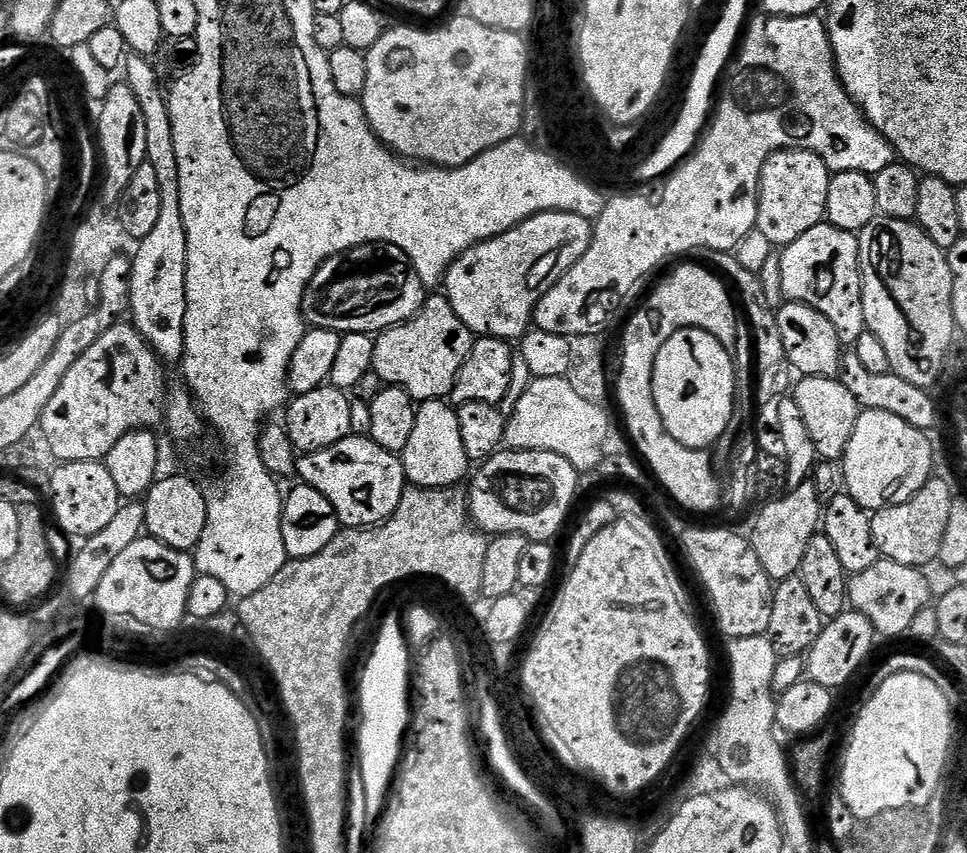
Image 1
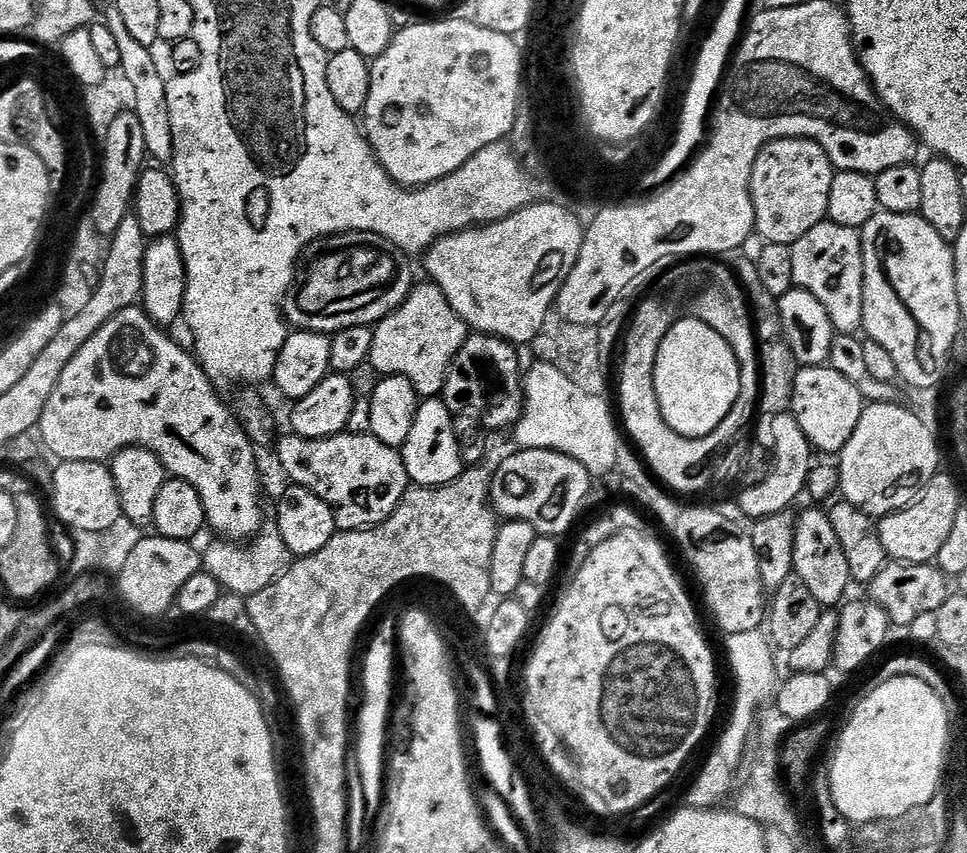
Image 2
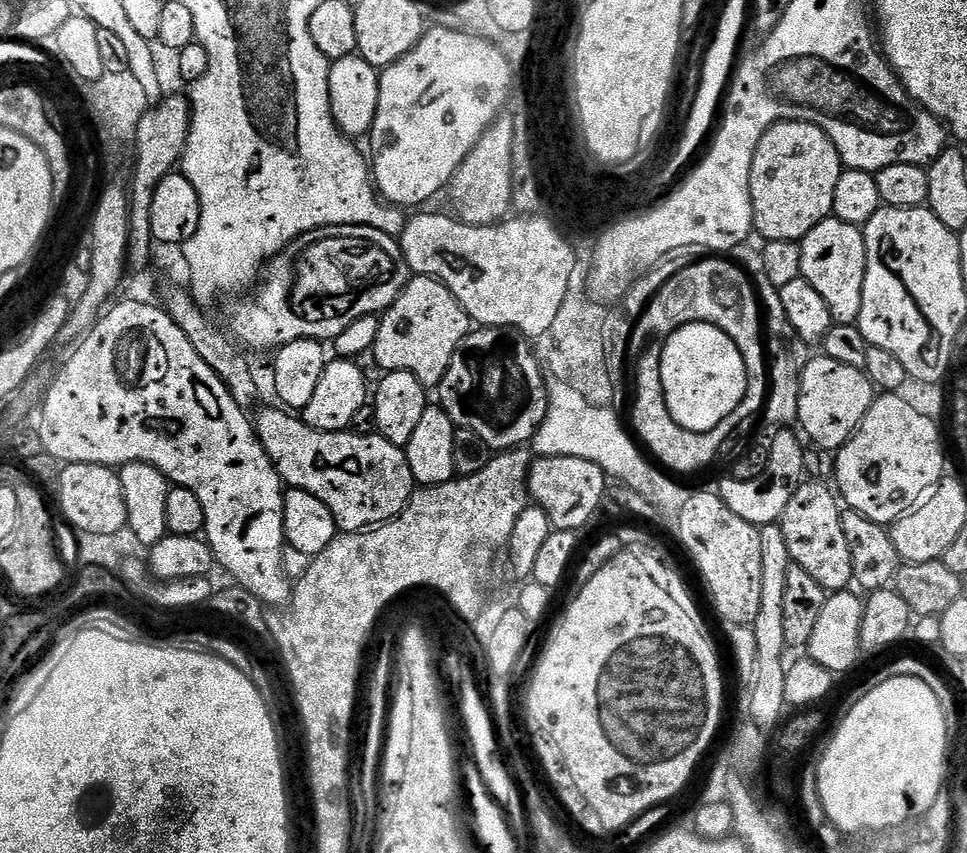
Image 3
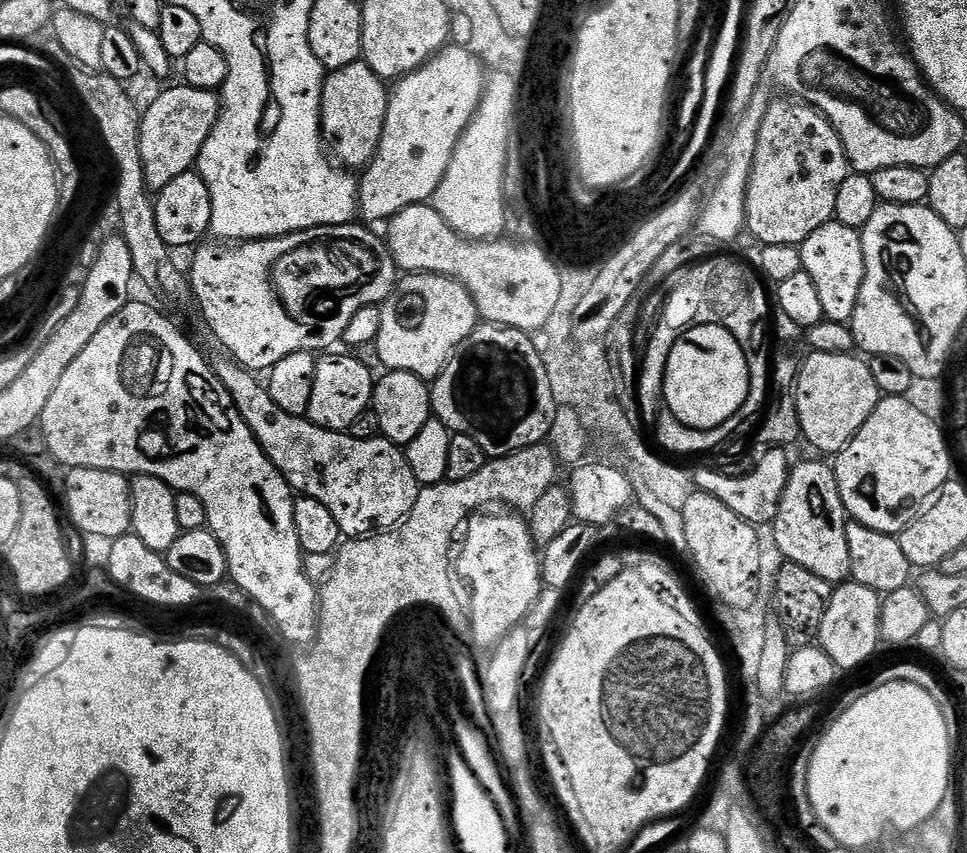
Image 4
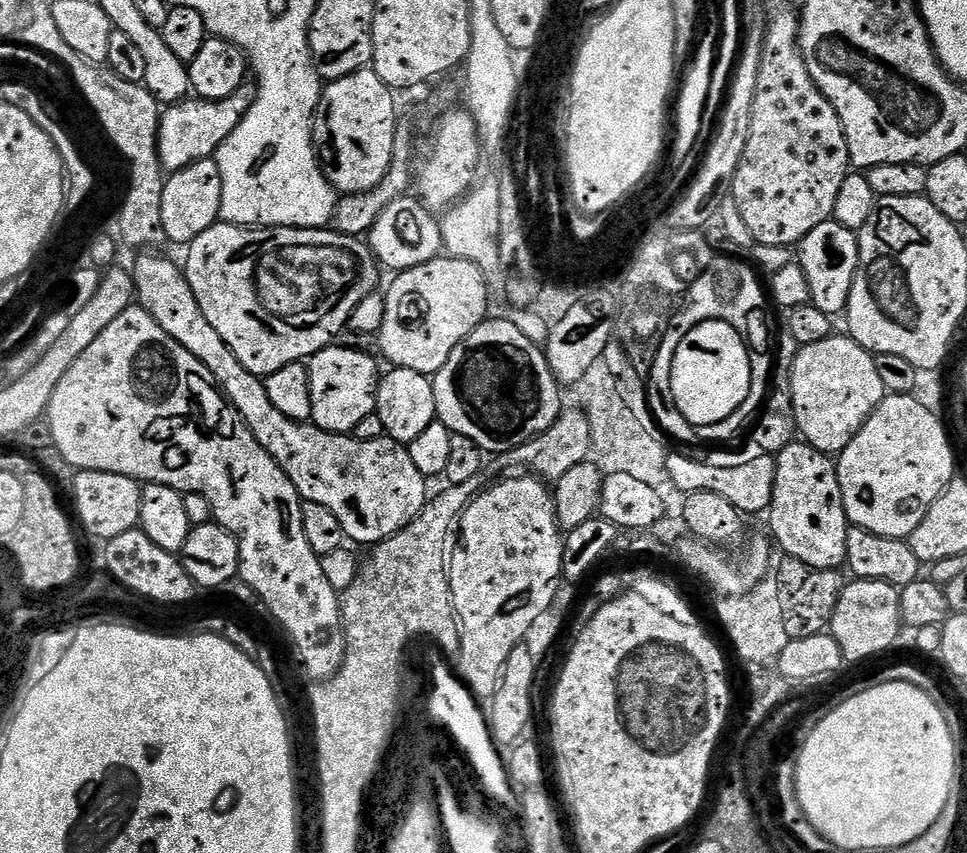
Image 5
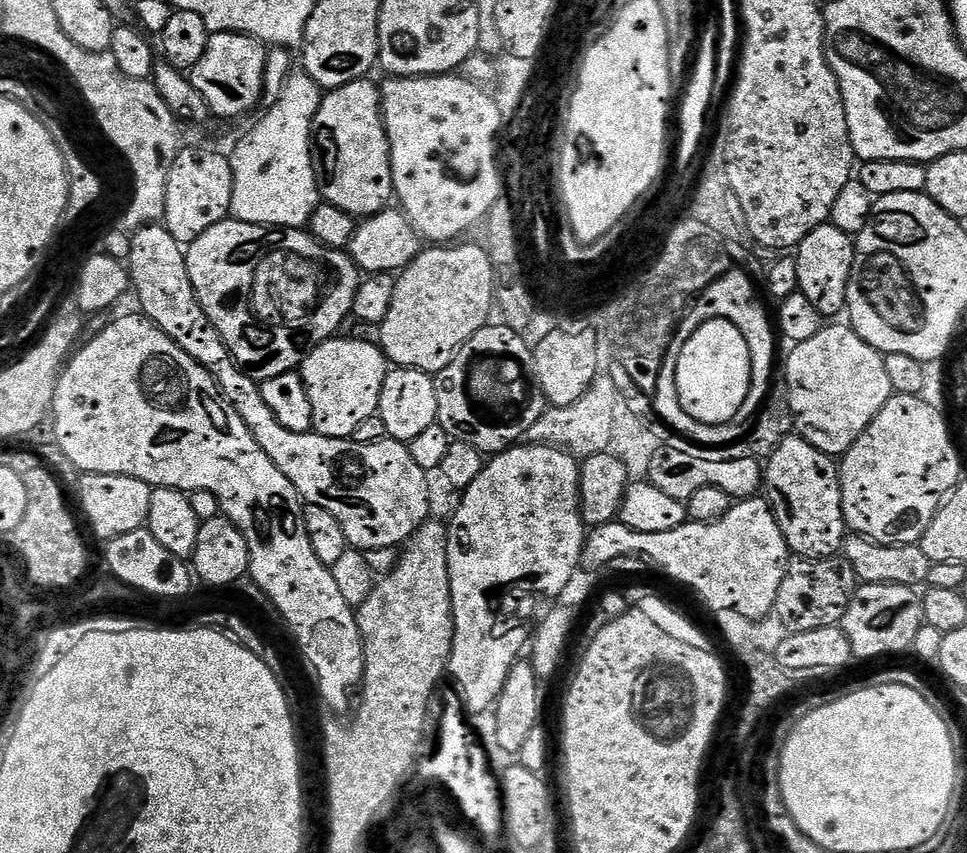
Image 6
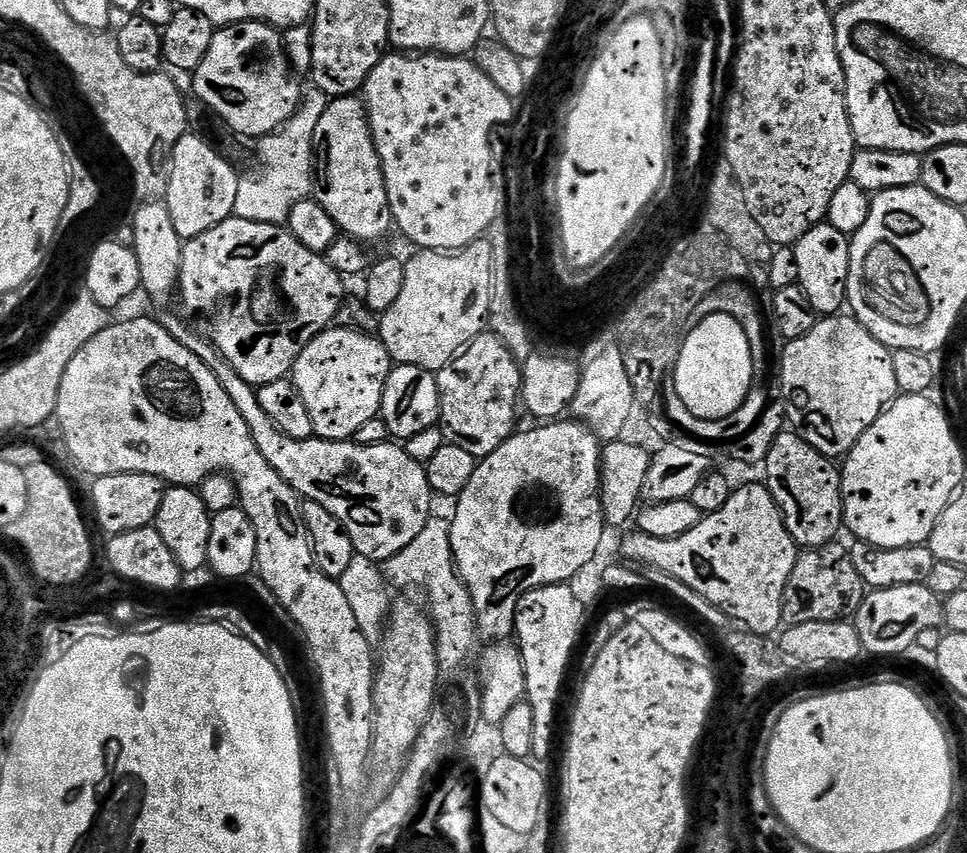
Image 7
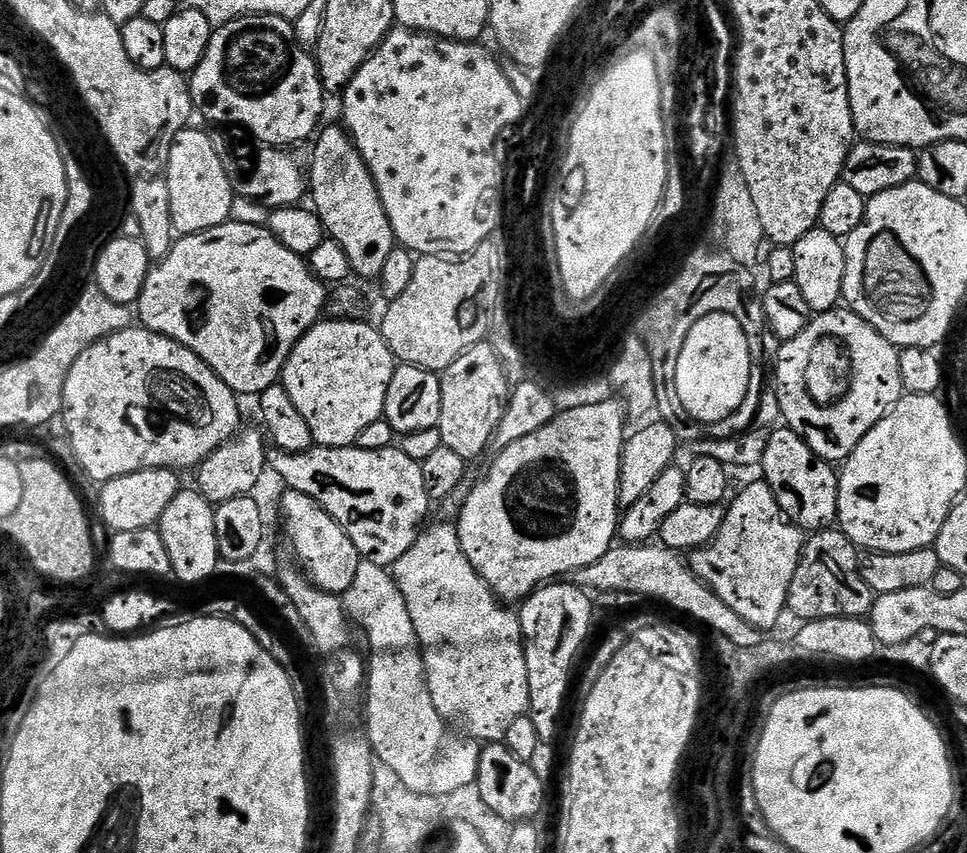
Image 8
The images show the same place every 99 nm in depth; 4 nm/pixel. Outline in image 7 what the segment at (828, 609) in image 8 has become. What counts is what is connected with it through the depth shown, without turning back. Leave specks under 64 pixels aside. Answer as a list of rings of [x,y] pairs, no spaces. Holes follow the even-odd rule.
[[[833,542],[825,548],[809,548],[797,555],[794,570],[790,570],[790,582],[786,582],[782,598],[782,621],[789,625],[848,620],[855,617],[865,595],[864,583],[862,578],[858,578],[858,570],[854,570],[847,547]]]

